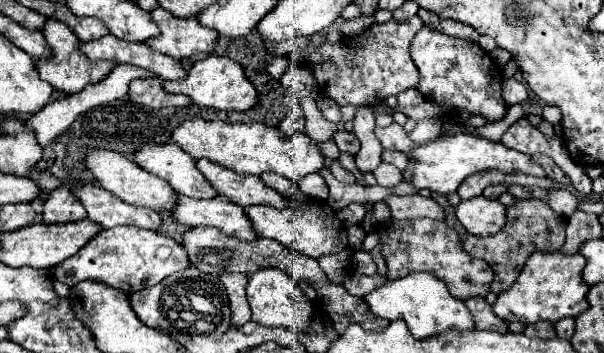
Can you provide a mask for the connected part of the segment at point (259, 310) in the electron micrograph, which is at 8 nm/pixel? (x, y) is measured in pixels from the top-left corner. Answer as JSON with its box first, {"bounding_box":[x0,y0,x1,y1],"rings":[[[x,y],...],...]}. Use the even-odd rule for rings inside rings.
{"bounding_box":[247,268,313,332],"rings":[[[261,268],[259,272],[247,272],[247,300],[253,312],[253,322],[261,326],[287,326],[303,332],[311,324],[313,302],[297,288],[297,284],[279,268]]]}

